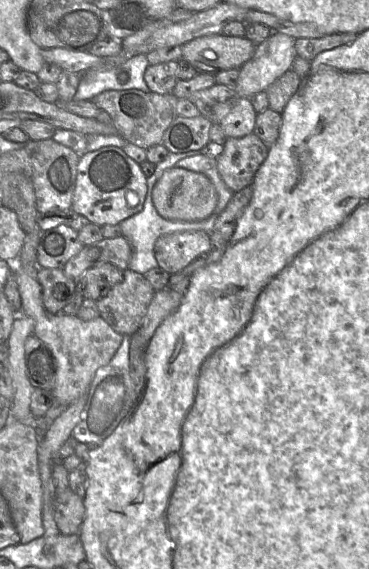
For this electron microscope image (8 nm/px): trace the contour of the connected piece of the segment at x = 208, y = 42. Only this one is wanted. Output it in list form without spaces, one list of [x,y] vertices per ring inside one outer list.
[[[223,34],[199,37],[182,46],[182,59],[191,64],[198,72],[216,74],[219,71],[240,69],[254,54],[256,45],[244,37],[225,36]]]

